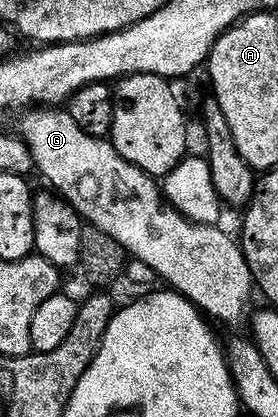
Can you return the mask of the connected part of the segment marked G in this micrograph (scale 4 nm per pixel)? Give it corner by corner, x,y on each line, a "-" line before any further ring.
36,106
23,115
18,135
28,143
35,171
40,171
53,184
51,187
68,201
68,205
80,215
81,221
102,230
102,234
110,234
110,238
114,238
114,242
118,242
118,246
122,246
131,259
140,260
154,270
157,278
161,281
164,279
169,289
185,296
205,317
214,316
222,323
229,324
232,330
243,329
240,327
249,323
248,303
252,300
252,292
254,296
254,281
239,243
233,237
231,240
216,224
198,224
183,216
177,208
166,207
161,185
153,177
122,158
122,154
118,154
107,139
86,134
86,130
82,130
82,126
78,126
78,122
74,122
63,107

